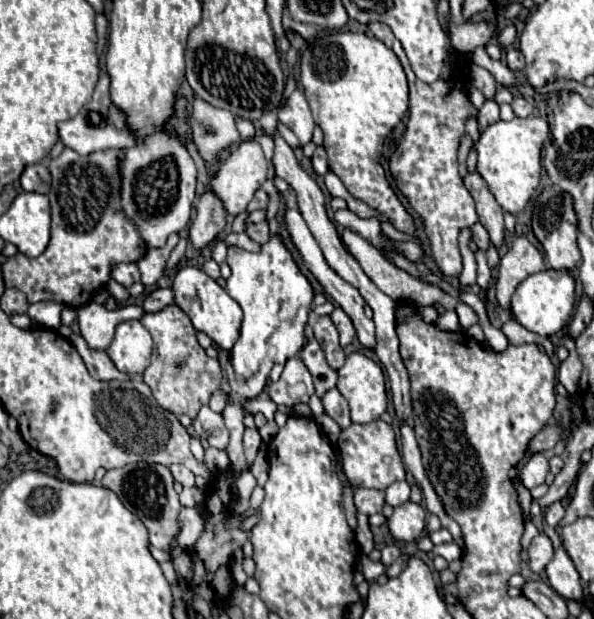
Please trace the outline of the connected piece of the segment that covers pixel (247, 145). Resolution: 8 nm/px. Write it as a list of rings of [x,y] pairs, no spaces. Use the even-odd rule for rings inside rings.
[[[255,139],[243,141],[243,143],[231,153],[231,157],[227,157],[227,159],[211,173],[209,191],[213,191],[213,193],[221,199],[225,211],[235,217],[235,215],[239,215],[239,213],[245,211],[247,203],[253,199],[253,193],[265,183],[265,179],[267,179],[267,169],[269,169],[269,167],[267,167],[267,159],[265,159],[265,155],[263,155],[261,145],[259,145]]]

